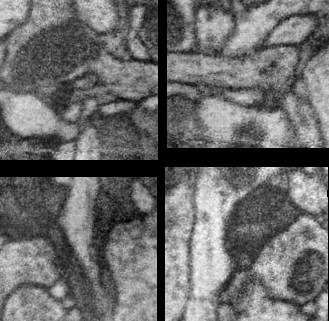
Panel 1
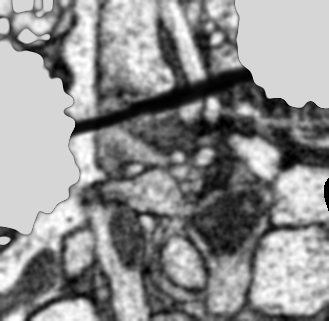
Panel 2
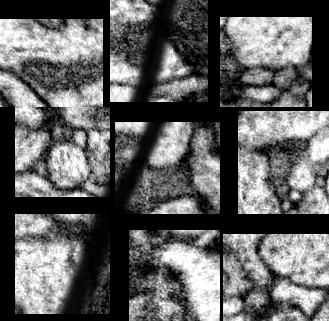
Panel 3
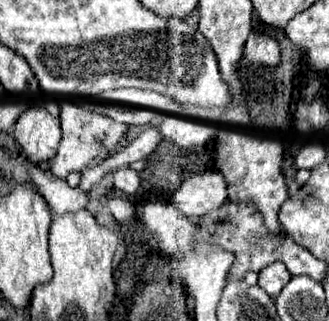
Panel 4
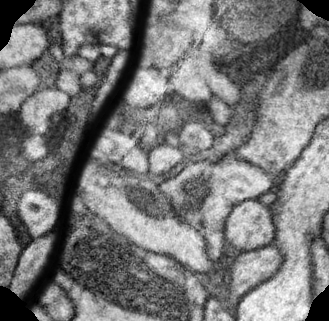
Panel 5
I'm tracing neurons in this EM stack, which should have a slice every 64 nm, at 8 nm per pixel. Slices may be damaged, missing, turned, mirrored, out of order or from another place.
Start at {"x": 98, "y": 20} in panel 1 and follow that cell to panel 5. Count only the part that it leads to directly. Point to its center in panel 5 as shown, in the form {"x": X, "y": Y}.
{"x": 250, "y": 226}

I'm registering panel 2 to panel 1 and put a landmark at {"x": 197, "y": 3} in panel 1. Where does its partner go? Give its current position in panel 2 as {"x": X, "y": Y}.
{"x": 98, "y": 262}

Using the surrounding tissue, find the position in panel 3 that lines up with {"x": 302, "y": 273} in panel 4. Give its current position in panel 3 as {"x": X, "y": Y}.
{"x": 283, "y": 298}

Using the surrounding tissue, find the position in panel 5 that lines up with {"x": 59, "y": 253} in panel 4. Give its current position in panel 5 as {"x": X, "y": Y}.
{"x": 304, "y": 125}

